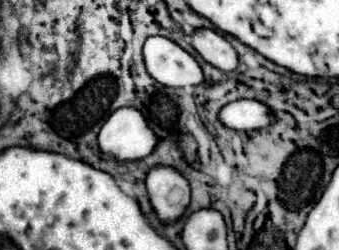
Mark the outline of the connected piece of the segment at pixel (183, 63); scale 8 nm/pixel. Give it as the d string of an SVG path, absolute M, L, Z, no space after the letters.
M148 37L144 43L148 73L166 87L196 87L204 81L198 61L166 37Z

